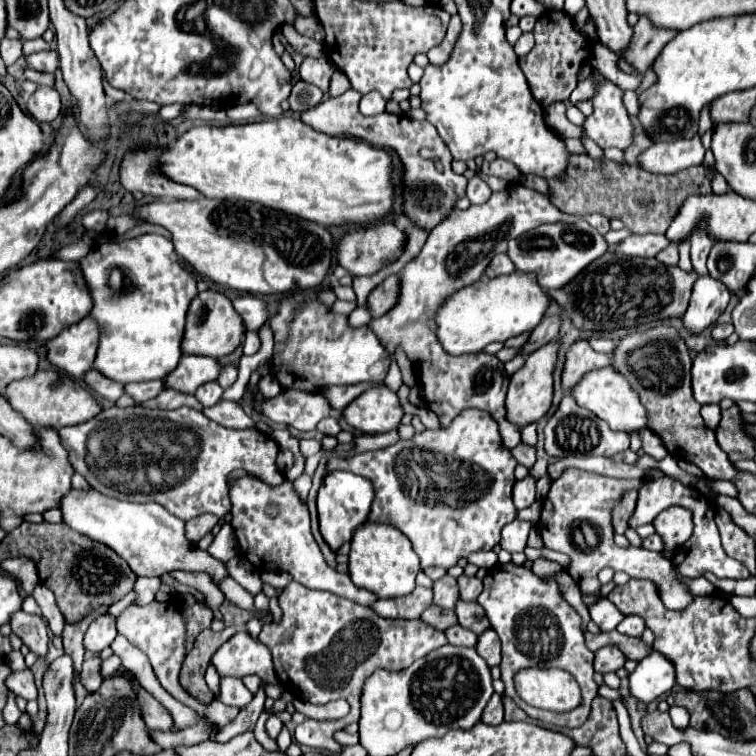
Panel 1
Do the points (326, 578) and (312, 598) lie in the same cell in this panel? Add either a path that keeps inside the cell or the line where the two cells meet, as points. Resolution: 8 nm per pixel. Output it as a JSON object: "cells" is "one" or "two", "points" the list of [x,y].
{"cells":"two","points":[[294,580],[301,585],[305,585],[305,587],[331,592],[339,597],[355,601],[359,605],[372,606]]}

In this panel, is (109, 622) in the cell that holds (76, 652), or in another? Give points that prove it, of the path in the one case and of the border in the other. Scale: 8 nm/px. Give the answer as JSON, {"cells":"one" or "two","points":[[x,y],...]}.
{"cells":"two","points":[[88,654],[84,648],[83,639],[89,625],[97,618],[100,611]]}

